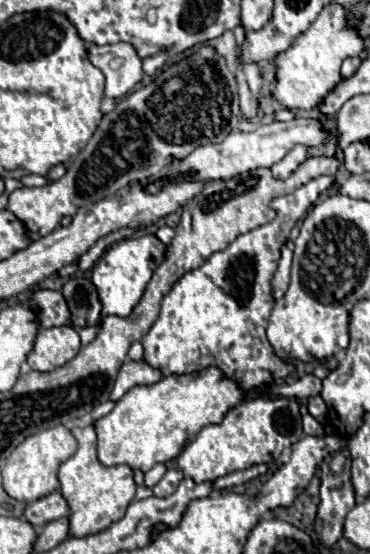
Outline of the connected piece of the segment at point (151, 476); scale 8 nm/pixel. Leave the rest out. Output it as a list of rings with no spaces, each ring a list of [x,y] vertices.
[[[162,463],[154,465],[154,467],[144,475],[144,483],[146,483],[146,487],[154,487],[154,485],[162,479],[164,473],[166,473],[166,465],[162,465]]]

